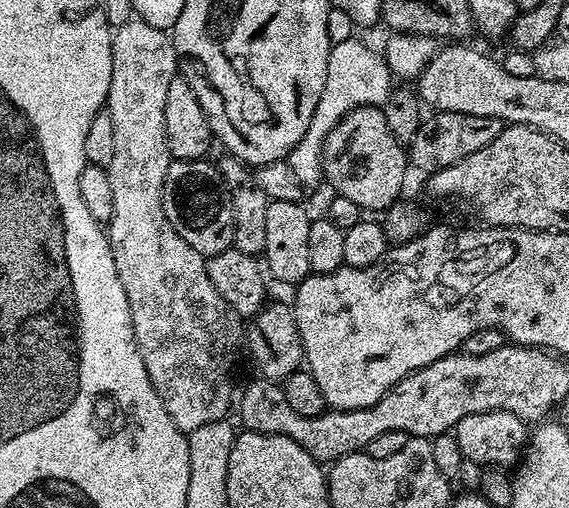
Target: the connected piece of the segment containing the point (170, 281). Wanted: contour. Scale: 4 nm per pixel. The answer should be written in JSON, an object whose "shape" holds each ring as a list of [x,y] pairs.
{"shape":[[[131,18],[123,26],[119,26],[113,32],[113,57],[111,58],[111,86],[109,87],[109,99],[107,111],[111,114],[111,126],[115,129],[115,151],[111,153],[111,162],[108,166],[109,181],[111,182],[111,195],[113,199],[113,213],[107,221],[107,235],[111,254],[115,258],[115,270],[119,274],[119,282],[123,282],[123,290],[127,294],[127,306],[131,310],[131,322],[133,333],[139,354],[143,358],[143,366],[147,366],[147,378],[151,378],[151,386],[155,386],[155,394],[167,406],[167,414],[171,414],[171,422],[179,426],[183,433],[191,433],[199,430],[199,426],[207,426],[207,422],[226,419],[231,412],[231,405],[235,400],[235,388],[233,392],[233,363],[237,360],[237,347],[243,344],[243,317],[235,314],[231,306],[215,290],[211,278],[205,269],[206,257],[200,256],[167,222],[163,210],[163,178],[167,178],[167,170],[171,163],[171,157],[167,150],[167,130],[163,130],[163,105],[167,99],[167,86],[171,86],[173,77],[179,72],[179,57],[173,48],[172,35],[164,28],[156,28],[140,18]]]}

